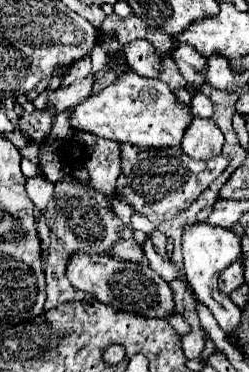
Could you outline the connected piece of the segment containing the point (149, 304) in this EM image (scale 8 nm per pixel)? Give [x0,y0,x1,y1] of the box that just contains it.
[67,253,177,317]

